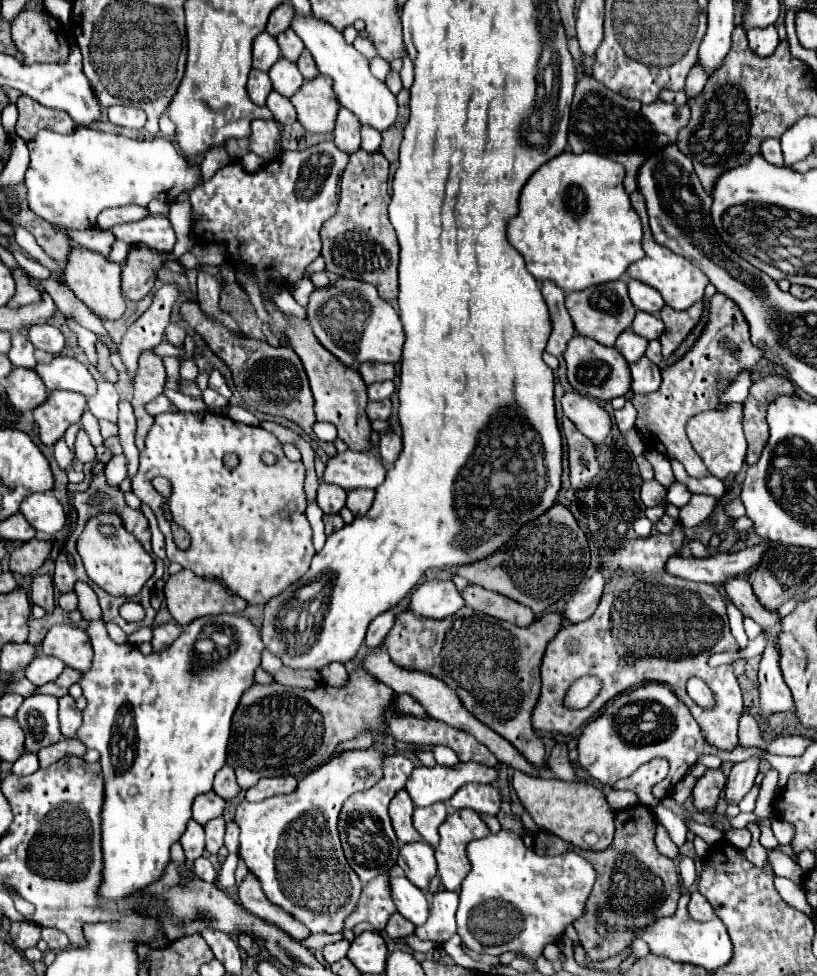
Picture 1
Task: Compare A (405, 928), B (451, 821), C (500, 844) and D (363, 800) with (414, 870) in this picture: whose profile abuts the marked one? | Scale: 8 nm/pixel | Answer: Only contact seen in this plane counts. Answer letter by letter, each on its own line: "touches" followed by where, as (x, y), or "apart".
A: apart
B: touches (436, 861)
C: apart
D: touches (398, 853)

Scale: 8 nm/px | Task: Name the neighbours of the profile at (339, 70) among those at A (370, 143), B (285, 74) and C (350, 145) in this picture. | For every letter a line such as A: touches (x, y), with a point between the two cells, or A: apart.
A: touches (371, 128)
B: apart
C: touches (352, 114)

